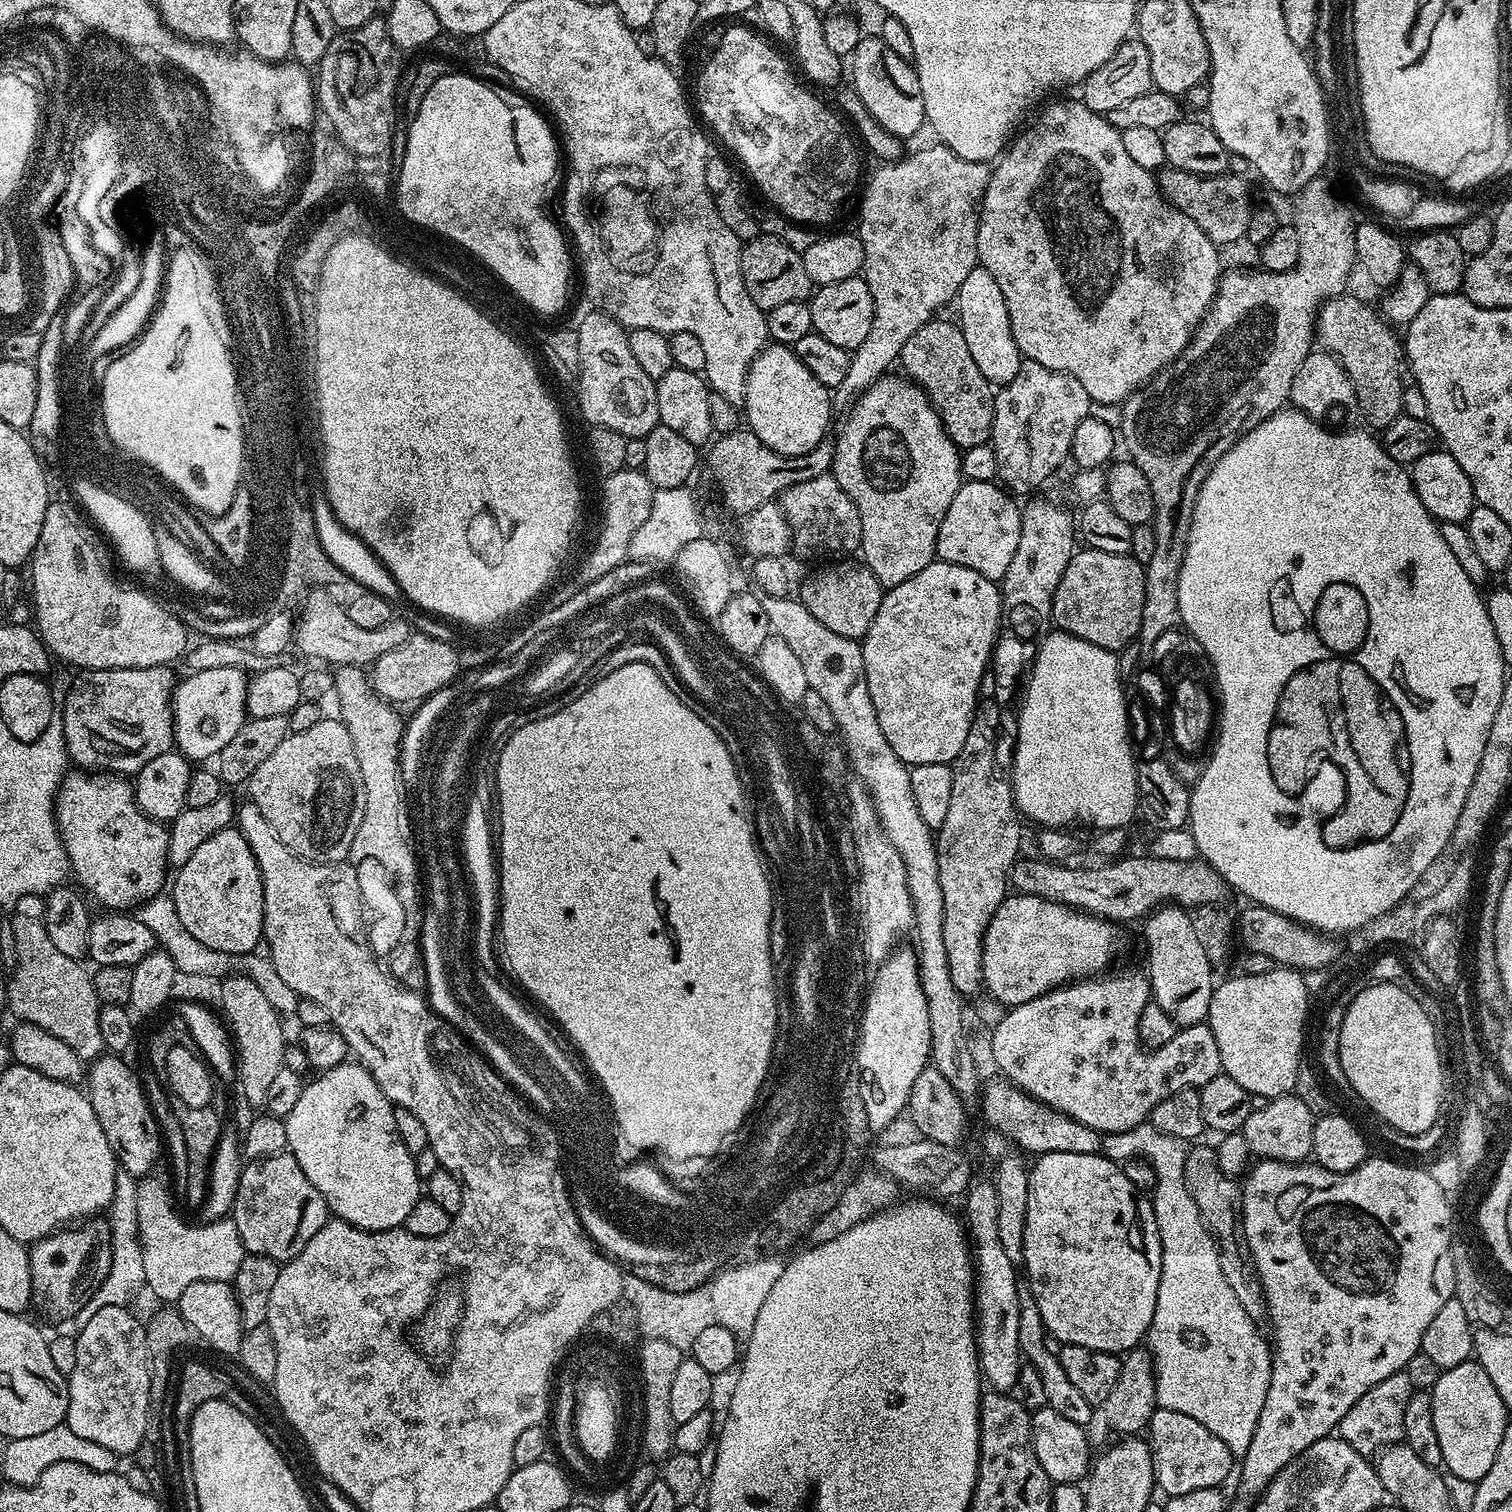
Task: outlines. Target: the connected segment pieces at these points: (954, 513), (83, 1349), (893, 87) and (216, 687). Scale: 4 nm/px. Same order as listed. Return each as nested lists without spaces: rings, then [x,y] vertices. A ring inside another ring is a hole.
[[[964,480],[950,510],[946,510],[946,518],[942,518],[942,526],[938,526],[937,557],[954,566],[966,566],[966,570],[978,570],[987,580],[1003,581],[1022,534],[1022,508],[1011,499],[999,483]]]
[[[104,1306],[90,1322],[86,1322],[75,1333],[78,1346],[78,1363],[68,1381],[68,1428],[81,1438],[98,1442],[106,1450],[114,1450],[117,1457],[134,1454],[145,1443],[151,1410],[151,1370],[148,1368],[145,1325],[127,1307]]]
[[[861,35],[858,46],[852,51],[850,63],[852,63],[852,84],[856,87],[855,99],[864,104],[870,115],[886,130],[890,130],[890,134],[907,138],[914,135],[920,127],[922,129],[925,127],[924,99],[920,93],[915,67],[909,61],[898,58],[898,54],[894,54],[894,50],[890,50],[890,46],[886,46],[886,42],[882,42],[879,35]]]
[[[209,666],[193,671],[175,685],[172,694],[172,735],[178,751],[189,761],[219,757],[222,746],[244,725],[249,677],[239,668]]]

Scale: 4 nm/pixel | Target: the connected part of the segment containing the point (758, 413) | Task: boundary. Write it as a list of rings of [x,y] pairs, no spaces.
[[[772,342],[756,355],[746,378],[742,416],[750,431],[762,443],[770,446],[770,450],[783,456],[797,456],[814,450],[814,446],[818,446],[825,439],[827,432],[824,431],[832,420],[832,412],[834,413],[834,400],[829,389],[824,388],[822,382],[818,382],[818,378],[814,378],[814,374],[806,370],[806,366],[802,366],[789,345]]]

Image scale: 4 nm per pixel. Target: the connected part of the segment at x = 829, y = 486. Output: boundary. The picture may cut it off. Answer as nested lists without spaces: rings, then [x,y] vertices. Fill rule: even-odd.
[[[831,474],[810,478],[810,482],[798,482],[798,486],[790,486],[790,490],[780,493],[778,503],[780,509],[784,511],[784,517],[792,531],[792,548],[800,551],[802,555],[834,556],[830,558],[836,558],[840,556],[839,552],[855,553],[859,549],[862,542],[860,515],[854,502],[846,494],[846,490],[842,490],[842,486],[838,486],[838,482]]]

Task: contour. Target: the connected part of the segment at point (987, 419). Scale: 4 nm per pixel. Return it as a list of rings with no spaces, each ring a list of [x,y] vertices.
[[[933,318],[918,329],[902,346],[899,367],[907,379],[917,383],[928,394],[932,407],[940,416],[948,436],[963,450],[989,443],[994,422],[996,392],[984,377],[974,358],[970,358],[970,346],[962,338],[959,323]]]

